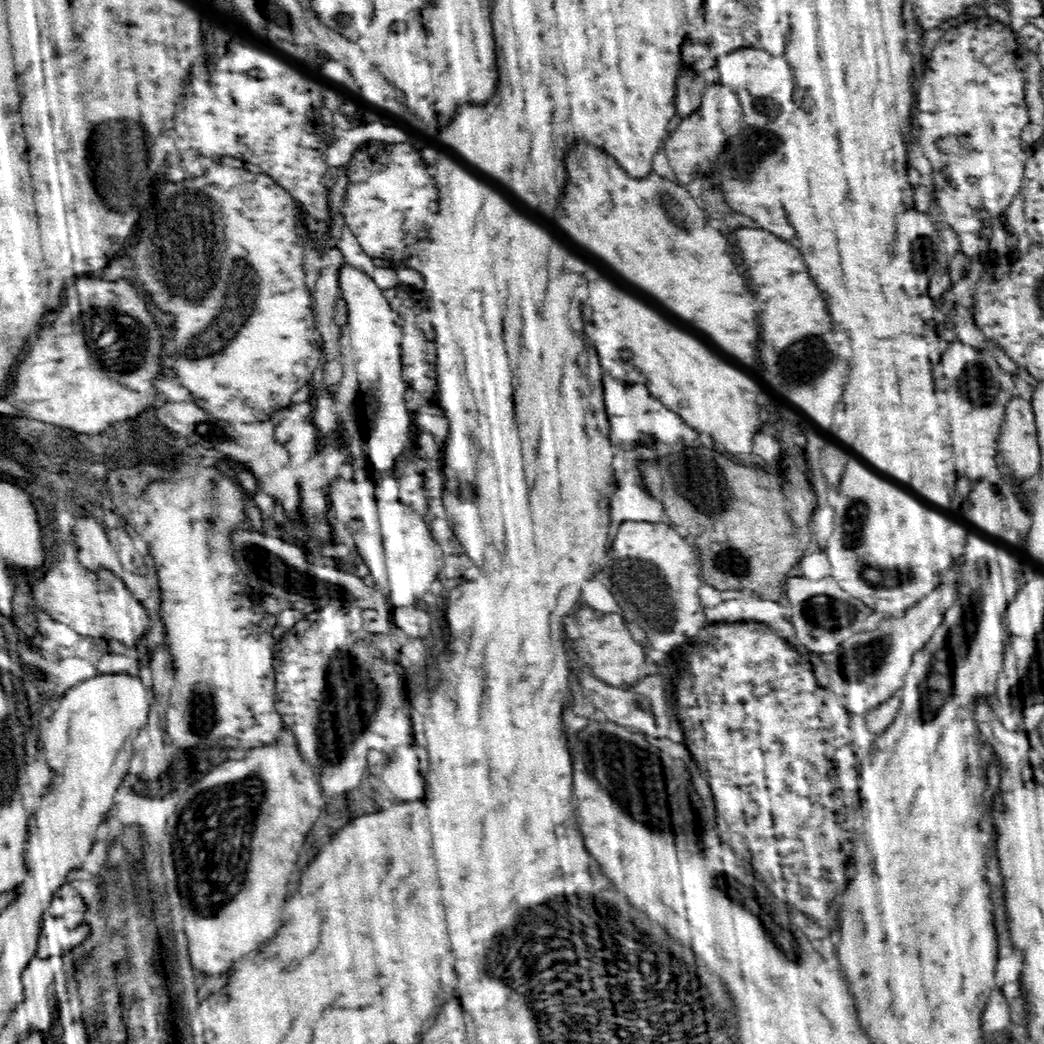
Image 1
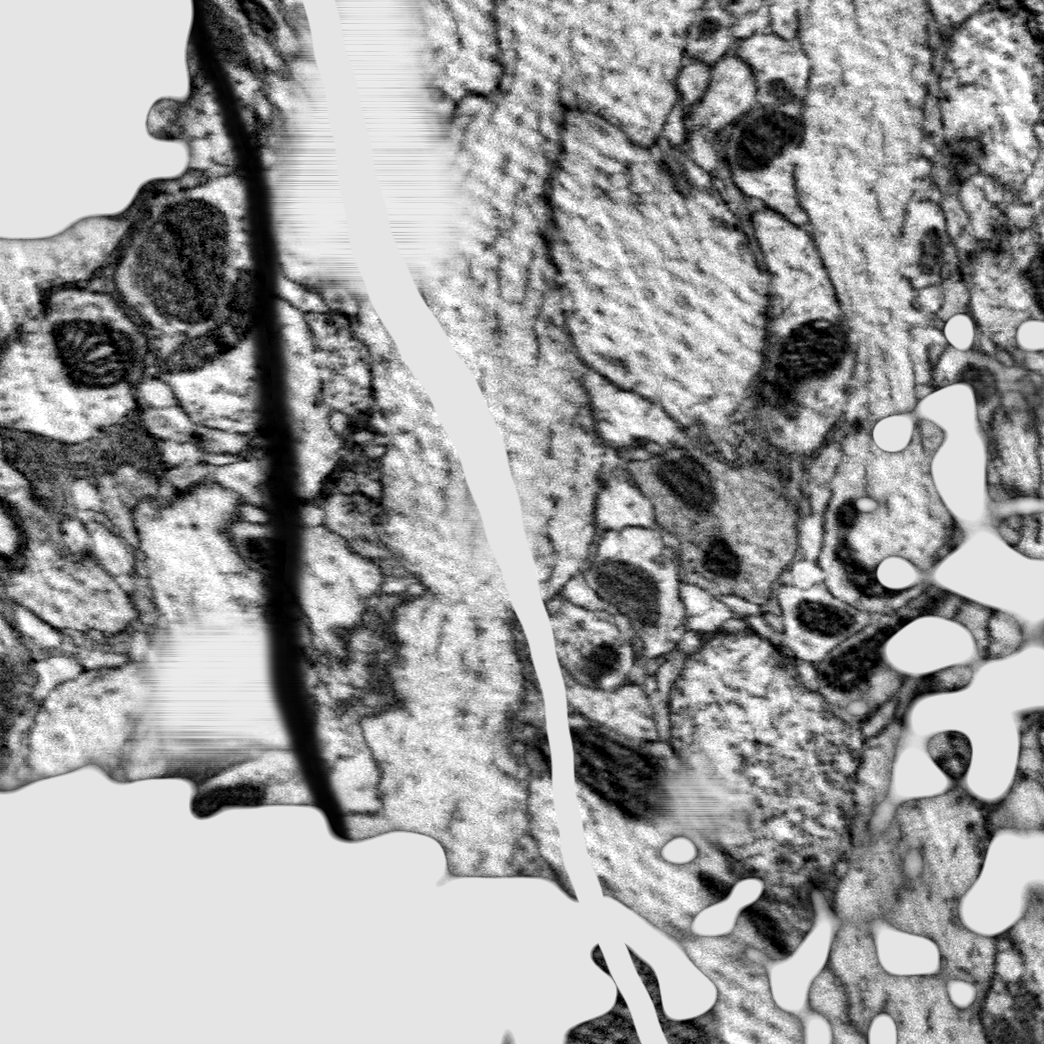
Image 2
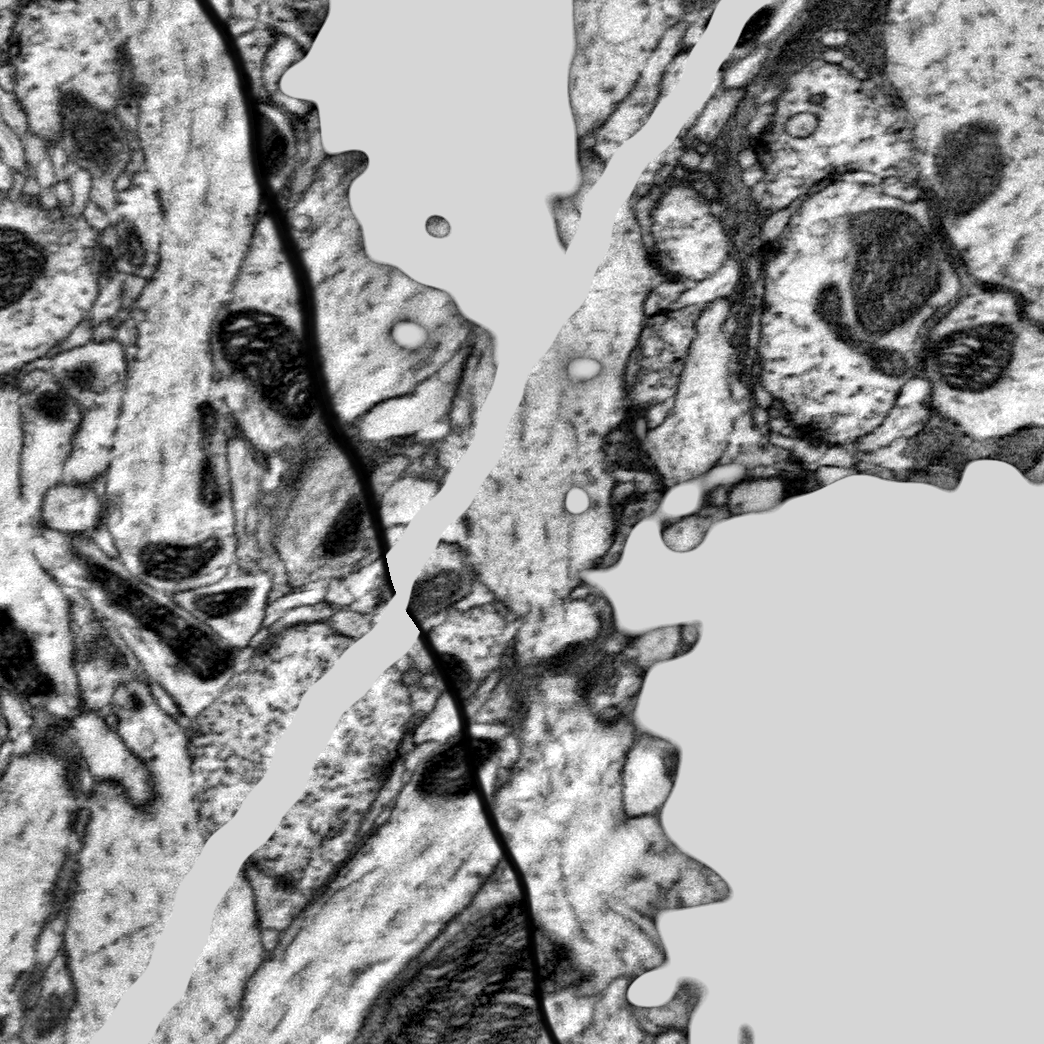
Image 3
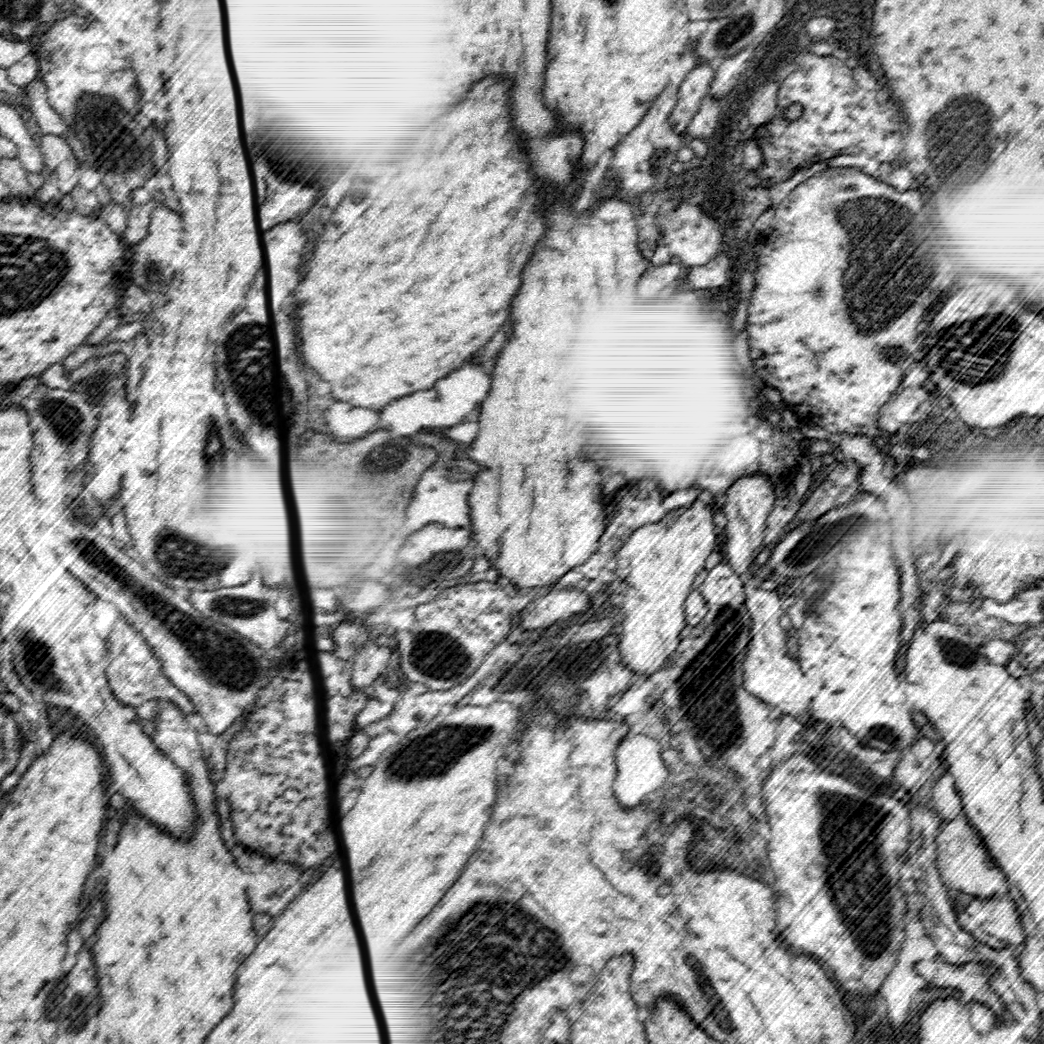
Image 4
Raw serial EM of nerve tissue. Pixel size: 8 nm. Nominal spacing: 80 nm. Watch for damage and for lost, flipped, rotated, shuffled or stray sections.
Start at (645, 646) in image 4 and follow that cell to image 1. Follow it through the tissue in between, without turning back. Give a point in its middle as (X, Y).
(401, 551)

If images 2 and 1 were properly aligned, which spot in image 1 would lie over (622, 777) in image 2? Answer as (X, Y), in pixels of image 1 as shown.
(632, 772)

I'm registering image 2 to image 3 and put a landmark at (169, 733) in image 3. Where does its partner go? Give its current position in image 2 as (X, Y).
(875, 744)

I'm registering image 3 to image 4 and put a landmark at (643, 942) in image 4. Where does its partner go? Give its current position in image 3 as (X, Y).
(657, 952)

